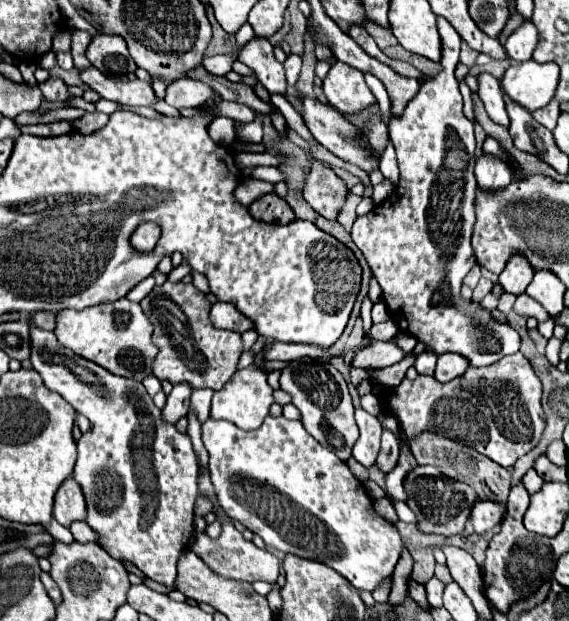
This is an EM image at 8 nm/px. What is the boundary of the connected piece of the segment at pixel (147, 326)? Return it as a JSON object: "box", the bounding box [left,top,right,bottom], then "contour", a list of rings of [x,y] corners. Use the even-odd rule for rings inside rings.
{"box":[53,298,157,380],"contour":[[[119,298],[117,302],[107,302],[101,306],[89,306],[85,310],[61,310],[57,312],[57,328],[53,330],[61,346],[73,350],[75,354],[91,360],[113,374],[143,380],[151,372],[151,362],[157,348],[151,342],[153,326],[143,314],[141,306]]]}

